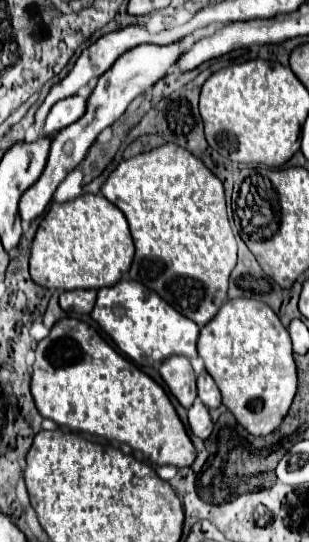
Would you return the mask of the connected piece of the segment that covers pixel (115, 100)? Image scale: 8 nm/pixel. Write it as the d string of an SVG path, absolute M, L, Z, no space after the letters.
M177 41L173 45L141 45L141 47L133 47L133 51L125 51L125 55L121 55L117 59L117 63L113 63L113 67L101 75L101 79L97 81L91 97L89 97L89 107L87 107L87 113L73 125L65 127L65 131L59 131L55 137L53 137L53 143L51 143L51 151L49 151L49 159L47 159L47 167L41 175L41 179L29 187L25 191L25 195L21 197L21 203L19 203L19 211L21 211L21 219L25 223L31 223L33 219L37 219L45 207L49 205L55 189L59 187L59 183L67 177L69 171L73 171L81 159L85 157L87 149L91 147L91 143L97 139L97 135L113 125L119 117L123 117L125 109L129 107L131 101L135 101L137 97L145 95L157 81L161 81L167 71L171 67L175 67L177 59L187 51L185 47L185 41Z

